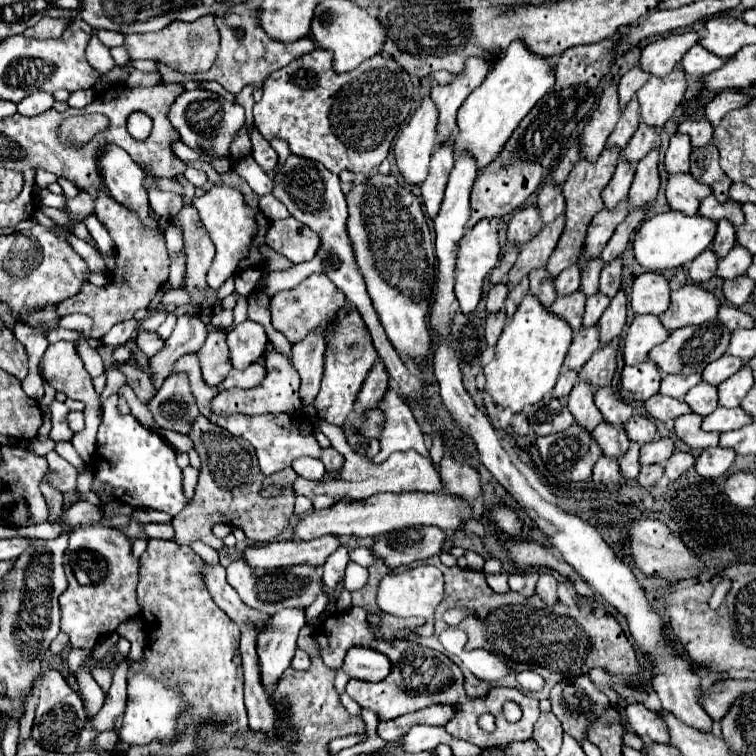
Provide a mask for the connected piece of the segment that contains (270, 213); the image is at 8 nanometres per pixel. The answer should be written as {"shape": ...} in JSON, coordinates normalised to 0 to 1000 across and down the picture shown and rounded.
{"shape":[[[361,257],[343,259],[343,275],[345,275],[345,280],[348,280],[358,294],[385,286],[385,283],[380,280],[380,275],[374,275],[374,270],[372,270],[369,265],[364,265],[364,259],[361,259]]]}

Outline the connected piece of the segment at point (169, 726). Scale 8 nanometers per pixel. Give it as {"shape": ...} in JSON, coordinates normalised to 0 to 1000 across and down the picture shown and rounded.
{"shape":[[[194,892],[176,894],[168,902],[168,915],[171,915],[171,926],[168,926],[165,955],[157,976],[171,981],[173,987],[197,984],[200,979],[226,979],[231,974],[234,947],[239,939],[245,939],[245,934],[239,934],[237,918],[231,913],[221,913],[213,902],[202,899]]]}

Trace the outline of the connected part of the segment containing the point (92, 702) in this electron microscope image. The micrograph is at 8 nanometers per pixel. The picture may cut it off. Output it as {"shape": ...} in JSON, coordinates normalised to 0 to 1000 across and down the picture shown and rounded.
{"shape":[[[112,873],[112,876],[107,878],[107,884],[102,886],[99,894],[102,894],[102,905],[104,905],[104,910],[107,910],[107,921],[110,921],[110,926],[112,926],[112,942],[115,942],[115,950],[118,950],[118,947],[126,947],[126,944],[136,937],[139,918],[136,918],[136,913],[131,910],[131,905],[126,905],[120,889],[112,886],[115,878],[118,878],[118,873]]]}

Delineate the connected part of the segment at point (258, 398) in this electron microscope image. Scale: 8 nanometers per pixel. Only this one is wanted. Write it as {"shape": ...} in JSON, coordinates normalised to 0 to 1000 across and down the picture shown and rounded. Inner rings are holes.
{"shape":[[[353,455],[353,500],[332,513],[332,516],[319,516],[319,513],[306,513],[306,516],[295,516],[290,519],[282,529],[279,529],[279,542],[284,548],[295,548],[295,550],[308,550],[308,548],[327,548],[327,550],[343,550],[343,548],[372,548],[372,545],[393,545],[398,540],[398,529],[396,529],[396,497],[390,492],[390,487],[385,487],[382,476],[372,468],[364,466],[364,460],[358,455]]]}

